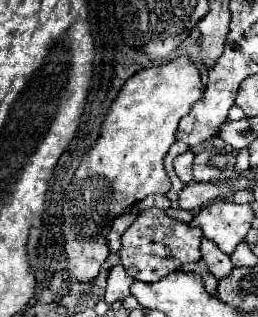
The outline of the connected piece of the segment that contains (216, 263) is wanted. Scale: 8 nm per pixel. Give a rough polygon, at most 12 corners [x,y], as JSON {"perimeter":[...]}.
{"perimeter":[[202,239],[200,251],[214,277],[228,277],[234,265],[210,239]]}

